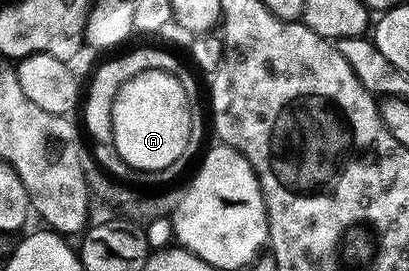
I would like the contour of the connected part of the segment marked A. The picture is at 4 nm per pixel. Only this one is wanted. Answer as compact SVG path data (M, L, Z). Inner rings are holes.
M155 70L128 80L114 101L112 128L112 144L133 170L168 169L173 162L180 161L182 153L192 146L194 121L184 84L180 84L176 76L168 76L168 72Z

